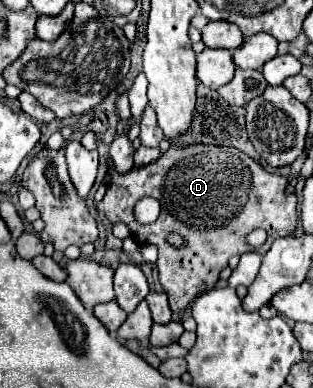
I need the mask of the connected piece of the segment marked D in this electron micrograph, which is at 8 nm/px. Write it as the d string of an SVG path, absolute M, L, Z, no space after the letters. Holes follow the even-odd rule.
M171 145L169 151L165 151L157 161L145 165L145 167L135 167L131 173L115 173L115 167L109 163L107 165L109 175L111 175L111 185L107 187L107 193L103 201L99 203L99 211L105 213L105 217L111 223L125 223L131 229L131 237L137 243L153 243L159 247L159 261L157 261L157 271L159 271L159 281L165 293L169 295L169 305L173 313L181 313L199 293L215 287L219 273L227 267L229 257L233 255L243 255L253 251L247 243L245 237L249 231L261 227L267 231L269 239L265 241L263 247L255 249L259 255L265 255L275 241L275 237L289 237L297 229L297 195L287 193L289 179L277 173L271 173L263 169L255 159L245 155L239 149L231 147L219 147L219 145ZM143 197L153 197L161 203L161 215L155 223L141 225L135 215L133 207L139 199ZM169 233L179 233L181 237L187 239L187 245L183 249L173 249L165 237Z

